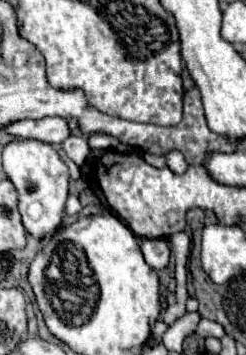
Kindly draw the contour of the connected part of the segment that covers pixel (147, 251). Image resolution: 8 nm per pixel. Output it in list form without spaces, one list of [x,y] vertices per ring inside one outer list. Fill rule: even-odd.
[[[141,239],[141,251],[145,255],[145,261],[153,269],[165,269],[169,263],[169,245],[165,239]]]

